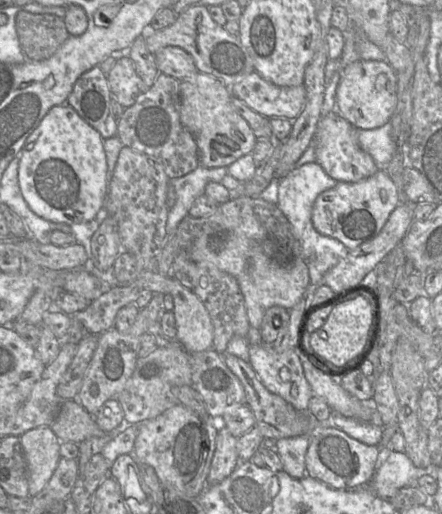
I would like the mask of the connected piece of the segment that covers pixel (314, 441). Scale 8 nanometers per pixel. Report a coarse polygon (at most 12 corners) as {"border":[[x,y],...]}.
{"border":[[318,424],[306,475],[339,490],[369,483],[379,445]]}

